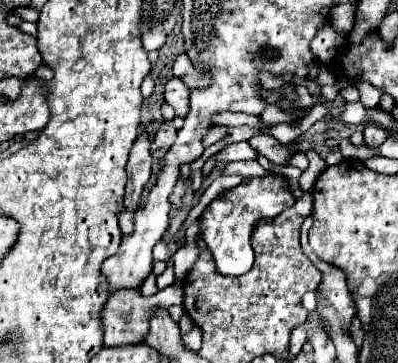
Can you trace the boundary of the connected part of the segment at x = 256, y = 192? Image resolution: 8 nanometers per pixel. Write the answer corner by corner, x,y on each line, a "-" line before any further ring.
276,175
252,177
244,181
242,185
226,191
224,197
214,199
212,205
202,213
198,223
202,229
202,237
214,255
218,271
222,275
244,275
246,271
250,271
254,263
250,237
252,237
252,229
256,221
262,217
280,215
284,209
292,207
294,201
296,201
294,195
286,189
286,181

